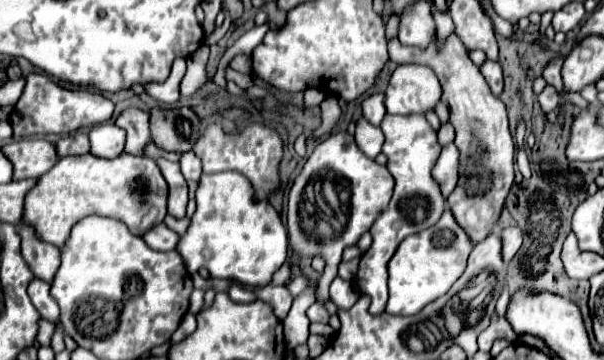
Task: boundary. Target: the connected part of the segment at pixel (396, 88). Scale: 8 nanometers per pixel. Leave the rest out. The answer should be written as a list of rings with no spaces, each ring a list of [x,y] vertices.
[[[399,65],[385,91],[385,107],[391,115],[425,115],[441,101],[441,85],[429,67]]]

